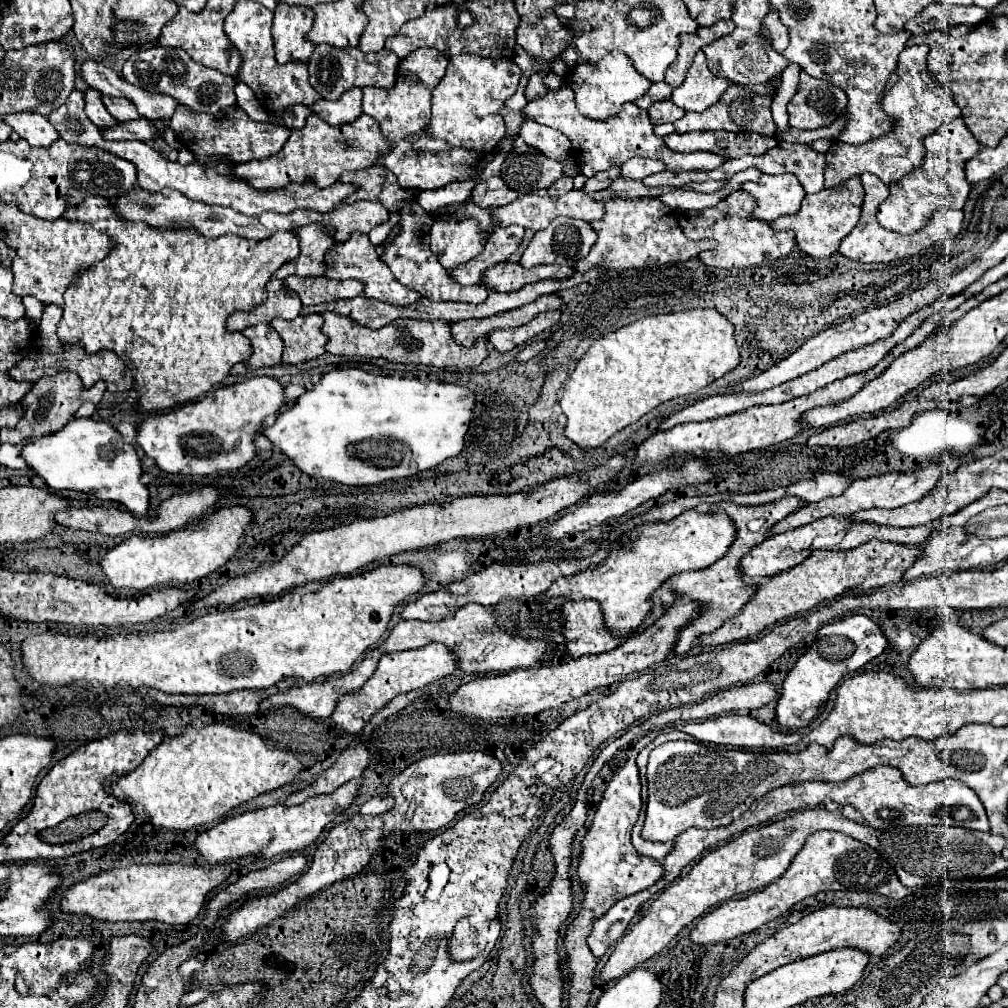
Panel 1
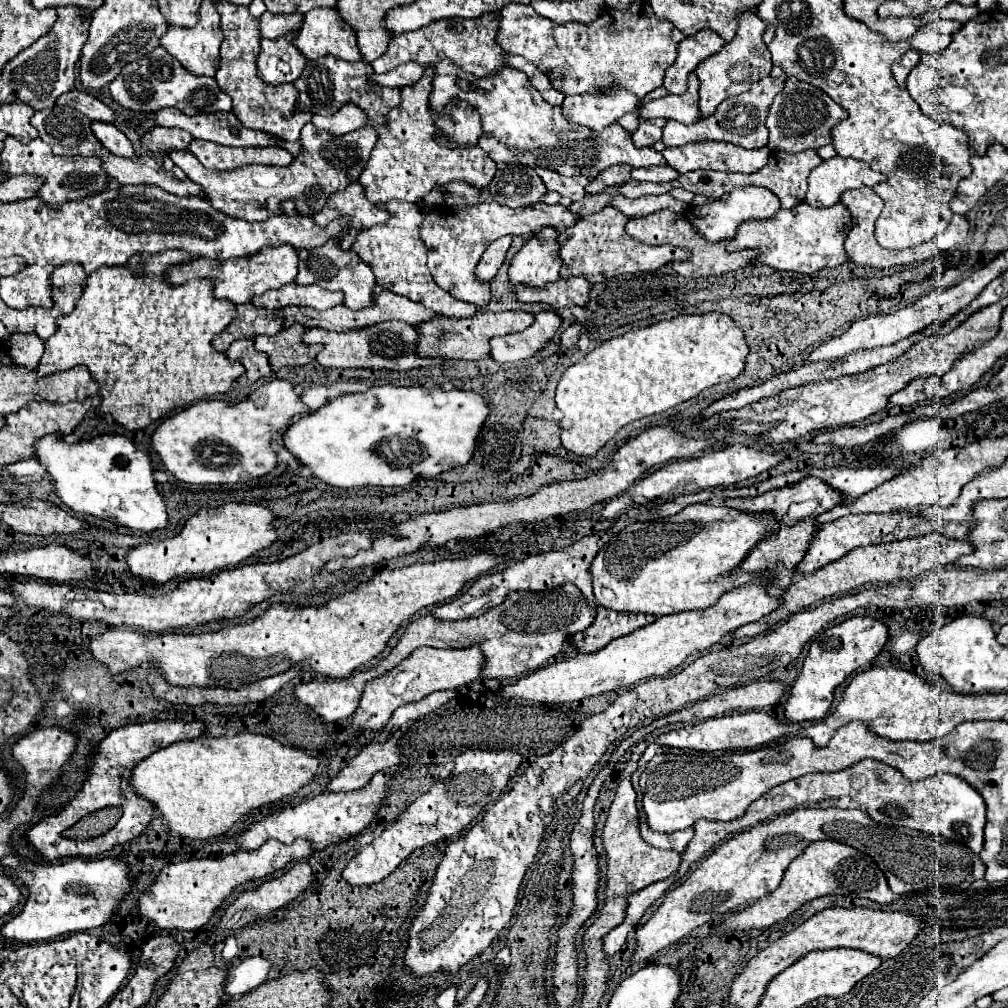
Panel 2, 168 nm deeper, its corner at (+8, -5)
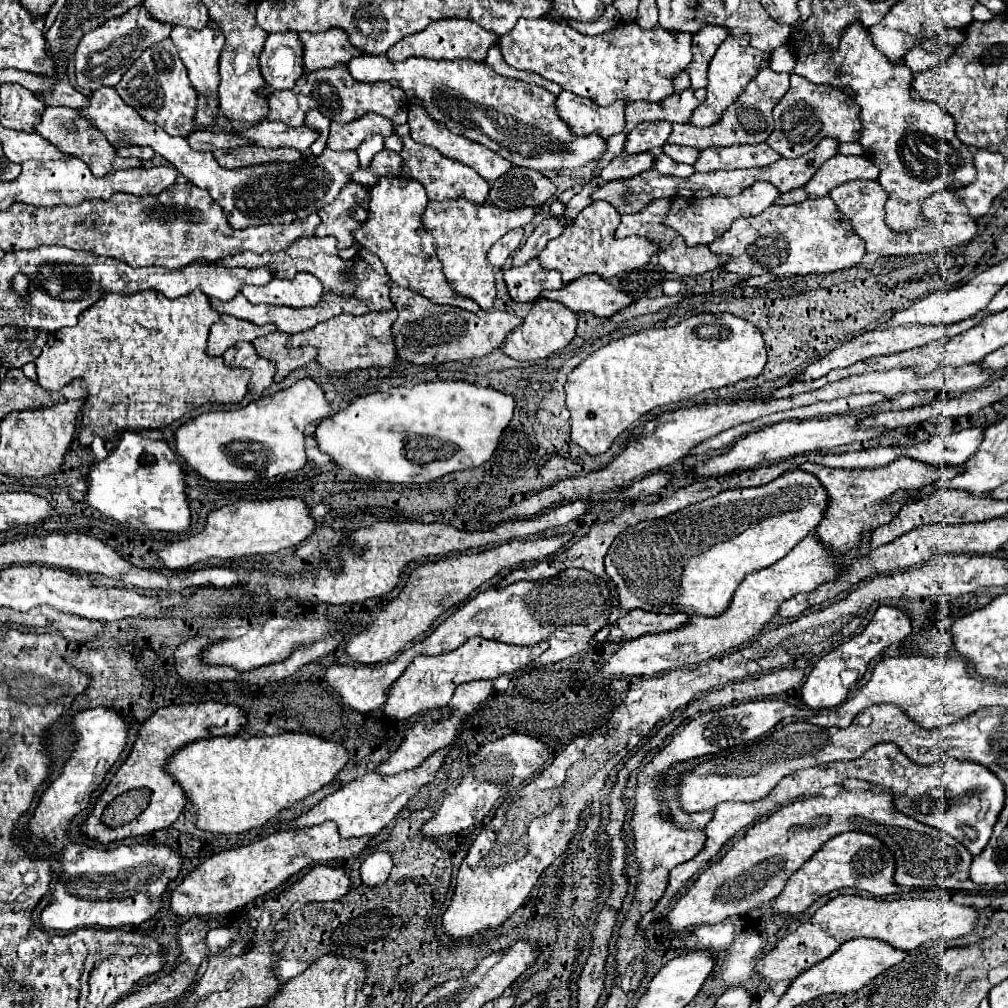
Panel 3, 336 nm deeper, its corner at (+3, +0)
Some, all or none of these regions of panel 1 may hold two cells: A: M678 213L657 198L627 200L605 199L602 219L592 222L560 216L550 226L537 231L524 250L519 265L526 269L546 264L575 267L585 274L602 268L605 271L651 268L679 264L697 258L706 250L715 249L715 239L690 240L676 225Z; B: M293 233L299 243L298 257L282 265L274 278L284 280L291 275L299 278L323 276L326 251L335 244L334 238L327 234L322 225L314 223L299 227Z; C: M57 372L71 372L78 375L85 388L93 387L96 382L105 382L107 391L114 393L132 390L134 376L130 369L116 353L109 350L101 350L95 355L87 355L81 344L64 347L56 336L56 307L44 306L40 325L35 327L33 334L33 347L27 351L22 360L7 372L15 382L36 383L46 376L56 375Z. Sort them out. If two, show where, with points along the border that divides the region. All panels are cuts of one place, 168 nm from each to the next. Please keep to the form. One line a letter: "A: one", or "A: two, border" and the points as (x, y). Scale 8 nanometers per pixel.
A: two, border (590, 222), (590, 228), (595, 236), (594, 242), (575, 266)
B: one
C: one

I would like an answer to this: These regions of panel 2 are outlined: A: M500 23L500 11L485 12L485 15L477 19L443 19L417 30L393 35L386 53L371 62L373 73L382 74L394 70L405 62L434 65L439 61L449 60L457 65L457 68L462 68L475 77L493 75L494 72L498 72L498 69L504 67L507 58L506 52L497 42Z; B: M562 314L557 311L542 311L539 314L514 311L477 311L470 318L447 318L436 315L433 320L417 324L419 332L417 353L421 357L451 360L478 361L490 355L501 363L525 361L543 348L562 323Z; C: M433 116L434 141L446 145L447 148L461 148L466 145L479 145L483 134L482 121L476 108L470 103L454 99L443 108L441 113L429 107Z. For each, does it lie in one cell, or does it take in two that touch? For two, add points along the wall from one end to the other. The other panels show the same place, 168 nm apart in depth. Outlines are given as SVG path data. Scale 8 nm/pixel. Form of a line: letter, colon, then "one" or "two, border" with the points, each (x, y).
A: one
B: two, border (535, 315), (531, 324), (524, 329), (492, 337), (488, 341), (490, 347), (489, 354)
C: one

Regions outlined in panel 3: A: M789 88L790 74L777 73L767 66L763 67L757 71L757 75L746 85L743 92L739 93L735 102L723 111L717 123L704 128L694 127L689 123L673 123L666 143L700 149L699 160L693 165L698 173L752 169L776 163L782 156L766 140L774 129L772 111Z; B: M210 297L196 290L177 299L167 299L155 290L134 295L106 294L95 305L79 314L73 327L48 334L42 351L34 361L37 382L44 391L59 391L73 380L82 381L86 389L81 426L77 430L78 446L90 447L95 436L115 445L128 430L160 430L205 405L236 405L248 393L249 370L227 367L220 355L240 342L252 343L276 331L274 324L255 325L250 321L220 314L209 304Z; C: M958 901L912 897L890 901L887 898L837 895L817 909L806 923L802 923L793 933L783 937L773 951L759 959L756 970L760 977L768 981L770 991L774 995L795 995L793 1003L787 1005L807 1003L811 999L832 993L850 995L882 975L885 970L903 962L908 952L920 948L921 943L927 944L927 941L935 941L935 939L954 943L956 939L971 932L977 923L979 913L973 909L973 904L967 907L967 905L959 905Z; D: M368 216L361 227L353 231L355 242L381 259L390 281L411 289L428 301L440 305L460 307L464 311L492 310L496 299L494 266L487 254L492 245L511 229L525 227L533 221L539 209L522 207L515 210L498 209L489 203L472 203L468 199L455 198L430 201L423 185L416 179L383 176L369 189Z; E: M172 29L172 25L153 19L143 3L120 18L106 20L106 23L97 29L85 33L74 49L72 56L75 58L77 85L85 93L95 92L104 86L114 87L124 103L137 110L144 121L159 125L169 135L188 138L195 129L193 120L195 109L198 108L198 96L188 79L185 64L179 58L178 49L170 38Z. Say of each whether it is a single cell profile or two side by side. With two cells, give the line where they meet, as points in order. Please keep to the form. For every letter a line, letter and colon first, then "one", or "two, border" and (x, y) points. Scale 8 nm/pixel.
A: two, border (765, 142), (733, 144), (731, 146), (709, 146), (701, 150)
B: two, border (221, 314), (209, 328), (205, 347), (205, 351), (208, 354), (219, 357)
C: two, border (907, 952), (878, 938), (856, 936), (802, 972), (787, 987), (785, 994)
D: two, border (428, 200), (422, 211), (421, 224), (431, 235), (446, 282), (469, 297), (480, 309)
E: two, border (169, 38), (149, 46), (126, 69), (113, 86)

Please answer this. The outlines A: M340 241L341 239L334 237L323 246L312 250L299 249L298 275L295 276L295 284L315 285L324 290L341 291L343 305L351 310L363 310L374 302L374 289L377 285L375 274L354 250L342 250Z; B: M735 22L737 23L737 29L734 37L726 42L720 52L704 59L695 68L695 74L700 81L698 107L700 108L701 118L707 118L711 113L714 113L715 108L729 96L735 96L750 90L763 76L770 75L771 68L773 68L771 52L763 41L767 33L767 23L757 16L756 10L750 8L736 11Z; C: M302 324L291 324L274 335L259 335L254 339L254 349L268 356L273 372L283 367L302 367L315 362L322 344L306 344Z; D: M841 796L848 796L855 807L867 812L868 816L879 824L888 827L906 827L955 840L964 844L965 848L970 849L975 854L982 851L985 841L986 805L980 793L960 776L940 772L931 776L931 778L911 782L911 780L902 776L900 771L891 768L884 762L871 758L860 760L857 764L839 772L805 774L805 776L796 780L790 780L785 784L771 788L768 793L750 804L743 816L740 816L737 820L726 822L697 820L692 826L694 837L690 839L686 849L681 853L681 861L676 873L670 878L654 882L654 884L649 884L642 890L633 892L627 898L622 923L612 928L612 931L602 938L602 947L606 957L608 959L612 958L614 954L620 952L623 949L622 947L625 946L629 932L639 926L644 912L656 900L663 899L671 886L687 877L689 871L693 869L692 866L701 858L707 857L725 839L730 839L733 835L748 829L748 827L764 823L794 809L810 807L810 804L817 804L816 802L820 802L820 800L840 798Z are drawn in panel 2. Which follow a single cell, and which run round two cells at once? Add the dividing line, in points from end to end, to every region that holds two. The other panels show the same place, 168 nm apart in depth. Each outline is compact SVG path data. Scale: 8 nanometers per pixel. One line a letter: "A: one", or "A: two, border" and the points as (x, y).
A: one
B: one
C: one
D: one

